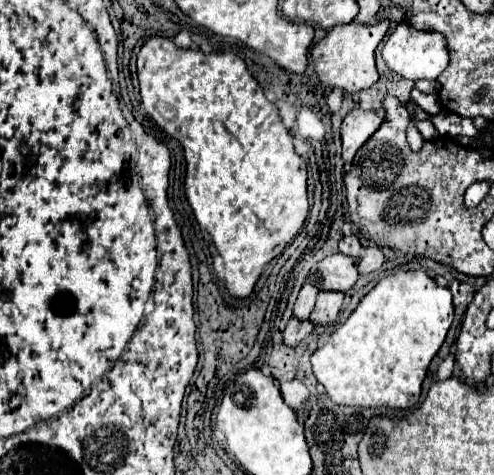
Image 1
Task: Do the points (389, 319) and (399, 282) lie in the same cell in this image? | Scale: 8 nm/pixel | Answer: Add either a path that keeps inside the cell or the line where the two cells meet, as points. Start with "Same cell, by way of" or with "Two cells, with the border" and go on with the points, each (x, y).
Same cell, by way of (392, 301)

